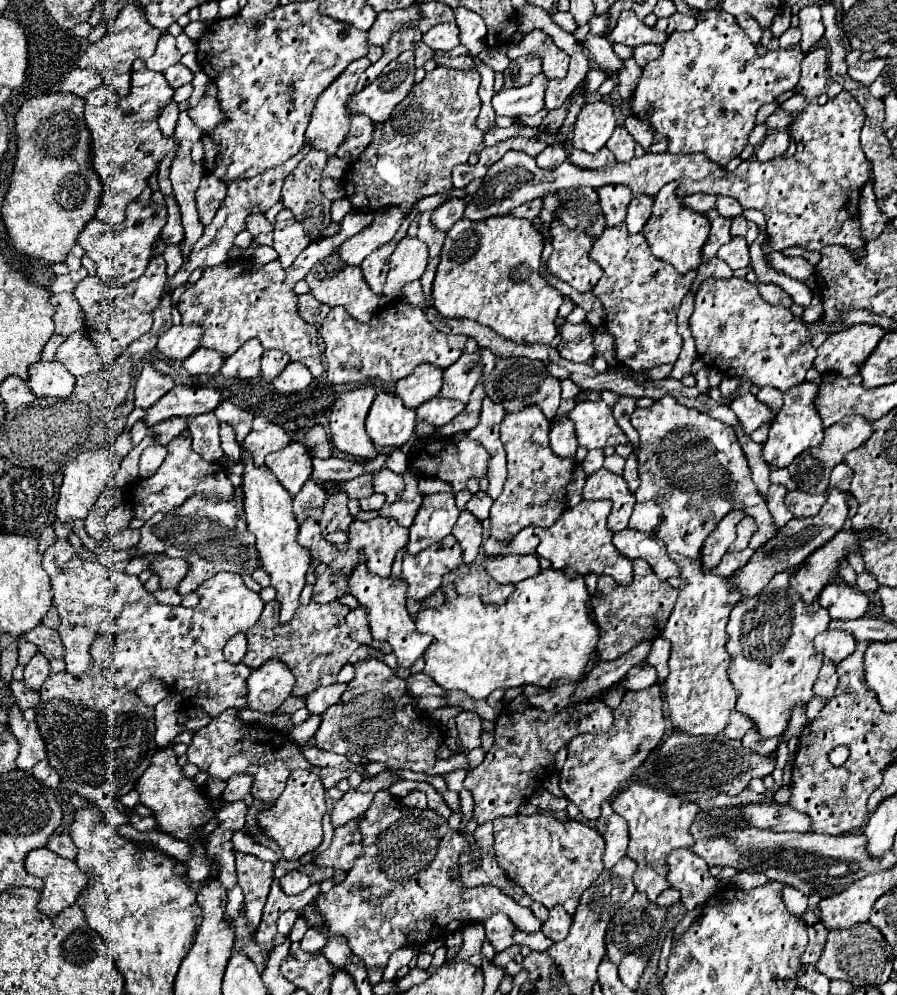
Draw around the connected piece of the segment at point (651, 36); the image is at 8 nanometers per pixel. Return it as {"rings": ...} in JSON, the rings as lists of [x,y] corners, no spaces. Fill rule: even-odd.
{"rings":[[[624,10],[618,18],[616,28],[610,32],[610,36],[612,36],[612,42],[620,42],[620,44],[634,48],[634,46],[646,44],[646,42],[664,44],[668,34],[646,26],[642,20],[636,18],[636,14],[632,10]]]}

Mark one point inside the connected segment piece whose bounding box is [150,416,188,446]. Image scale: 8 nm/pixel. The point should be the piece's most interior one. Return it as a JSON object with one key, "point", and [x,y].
{"point":[170,428]}

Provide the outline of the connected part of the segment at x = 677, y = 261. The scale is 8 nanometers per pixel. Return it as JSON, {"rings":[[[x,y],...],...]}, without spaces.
{"rings":[[[670,182],[656,194],[654,206],[652,206],[652,216],[648,218],[648,224],[644,224],[644,228],[642,228],[642,234],[648,240],[652,254],[656,258],[672,264],[680,274],[686,274],[702,264],[702,260],[704,260],[702,246],[708,240],[708,232],[710,232],[708,218],[704,218],[704,214],[688,210],[680,204],[680,200],[676,198],[674,182]]]}

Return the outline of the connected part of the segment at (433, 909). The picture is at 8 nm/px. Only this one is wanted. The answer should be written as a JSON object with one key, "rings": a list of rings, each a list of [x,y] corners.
{"rings":[[[378,792],[370,804],[370,808],[362,814],[358,822],[362,836],[362,856],[356,858],[356,866],[352,866],[346,872],[346,878],[334,886],[330,892],[320,894],[312,900],[312,906],[322,918],[322,926],[310,926],[304,938],[300,940],[300,946],[308,954],[322,952],[322,948],[328,944],[332,936],[346,938],[350,950],[364,962],[366,970],[380,968],[384,970],[388,964],[388,958],[392,952],[408,946],[424,946],[432,940],[446,940],[450,934],[462,930],[468,924],[486,922],[490,916],[502,912],[506,914],[514,926],[518,926],[524,932],[538,932],[542,928],[542,922],[534,918],[530,908],[524,908],[516,904],[512,898],[508,898],[504,892],[500,892],[496,886],[476,886],[476,888],[464,888],[460,880],[452,878],[454,872],[462,870],[460,856],[470,856],[470,866],[476,866],[472,846],[466,842],[466,838],[452,830],[448,826],[448,820],[442,818],[432,808],[406,808],[400,804],[398,798],[386,792]]]}

